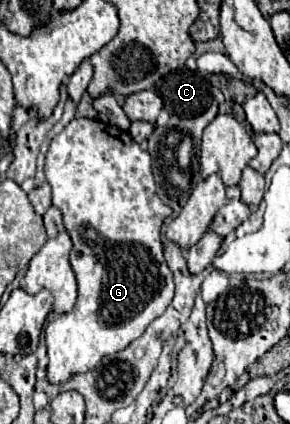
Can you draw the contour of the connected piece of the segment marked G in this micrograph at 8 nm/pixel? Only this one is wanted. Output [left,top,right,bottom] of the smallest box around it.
[44,118,174,384]

